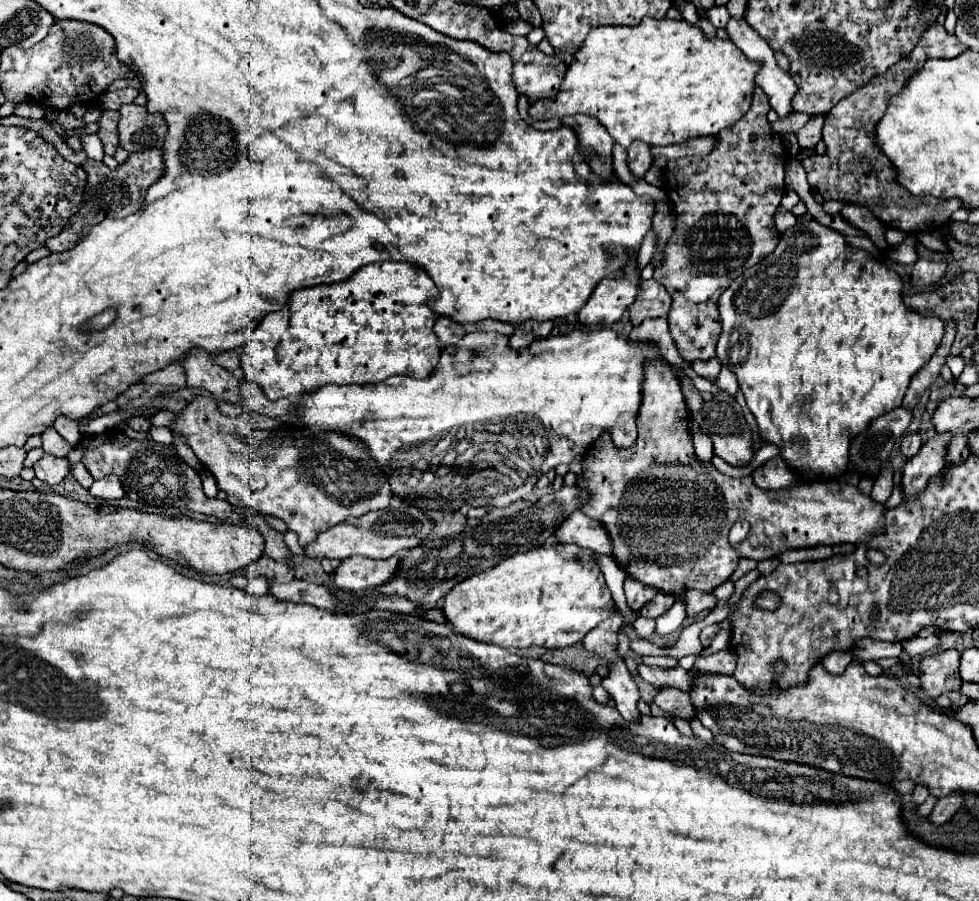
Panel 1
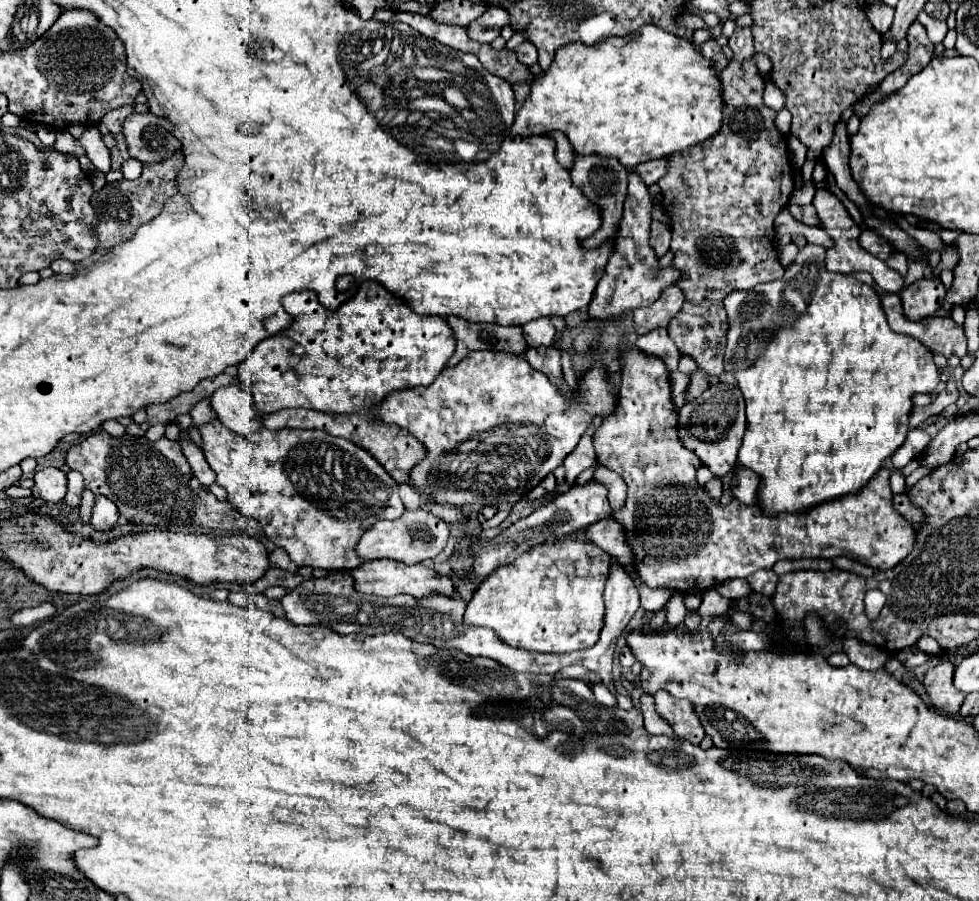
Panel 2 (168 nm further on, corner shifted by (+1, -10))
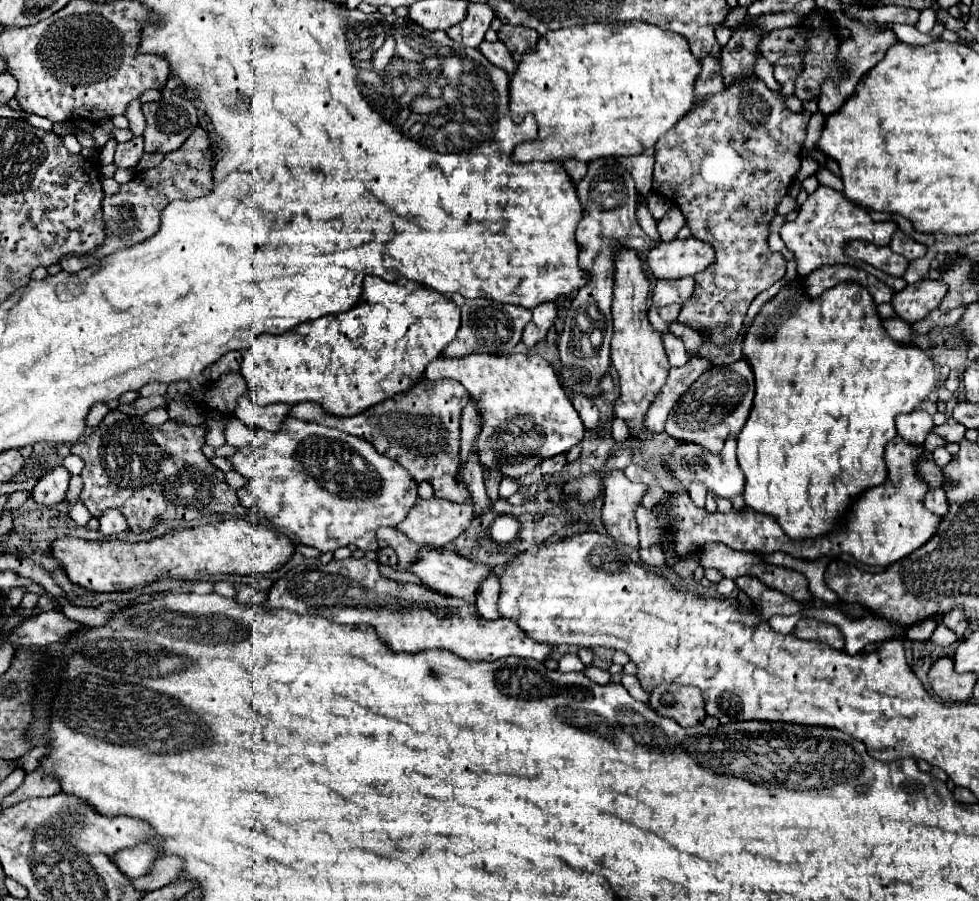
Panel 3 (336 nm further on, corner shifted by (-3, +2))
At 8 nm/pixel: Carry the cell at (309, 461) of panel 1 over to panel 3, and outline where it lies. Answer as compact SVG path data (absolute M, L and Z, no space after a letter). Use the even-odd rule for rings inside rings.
M288 417L284 429L278 433L256 429L256 439L238 449L230 461L248 481L238 491L242 505L262 511L274 527L290 531L294 541L316 547L322 553L346 545L356 545L362 551L378 551L378 527L396 527L402 523L418 499L418 485L410 473L400 463L380 455L368 441L294 417Z

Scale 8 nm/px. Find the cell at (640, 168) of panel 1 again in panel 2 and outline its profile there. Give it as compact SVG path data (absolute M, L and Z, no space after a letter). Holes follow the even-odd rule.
M630 173L628 175L628 195L624 201L624 213L620 221L620 230L615 239L614 251L608 259L606 271L602 275L602 281L598 283L592 303L588 307L588 315L592 321L610 321L614 317L620 317L626 311L634 311L638 307L652 305L662 289L674 285L674 281L680 277L674 269L670 273L662 273L658 267L658 259L648 245L648 225L650 225L650 209L652 209L652 197L648 193L648 187L640 179L640 175Z

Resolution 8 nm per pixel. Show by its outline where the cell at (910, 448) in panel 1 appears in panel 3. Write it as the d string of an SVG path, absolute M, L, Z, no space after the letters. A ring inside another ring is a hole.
M912 411L912 413L902 413L896 417L896 429L898 429L898 435L912 441L912 443L918 443L922 445L926 435L932 431L934 423L932 423L932 415L926 413L926 411Z

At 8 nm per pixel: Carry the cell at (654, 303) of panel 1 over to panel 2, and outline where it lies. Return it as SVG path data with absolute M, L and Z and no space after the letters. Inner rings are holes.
M666 287L658 301L634 311L634 329L638 335L650 333L656 327L666 327L668 321L682 309L684 295L678 287Z

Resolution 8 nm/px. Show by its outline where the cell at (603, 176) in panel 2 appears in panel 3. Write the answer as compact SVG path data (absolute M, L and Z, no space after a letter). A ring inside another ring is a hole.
M610 157L610 161L592 161L588 165L586 177L576 185L578 199L582 203L584 215L582 221L576 227L576 241L584 247L580 251L580 267L590 275L588 283L578 289L570 311L566 311L564 327L558 339L558 351L560 351L560 381L566 395L582 393L590 399L596 399L602 395L600 391L600 379L610 371L612 359L610 359L610 339L612 339L612 257L614 257L614 245L626 243L632 245L632 239L638 239L640 243L634 243L634 251L638 251L642 257L652 249L654 241L640 229L636 221L636 201L638 193L634 189L634 179L628 177L628 173L616 165L616 159Z

